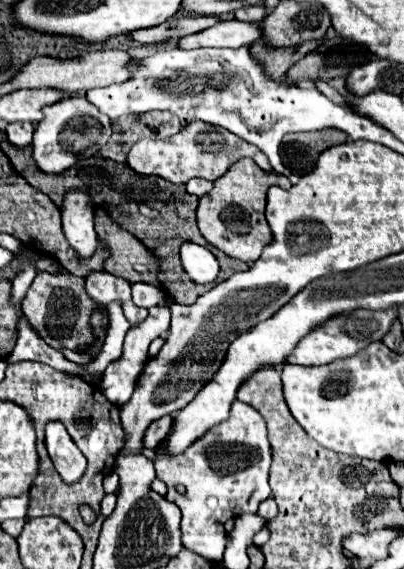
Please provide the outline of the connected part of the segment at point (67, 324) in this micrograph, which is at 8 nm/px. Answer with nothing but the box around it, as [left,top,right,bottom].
[23,272,95,350]

